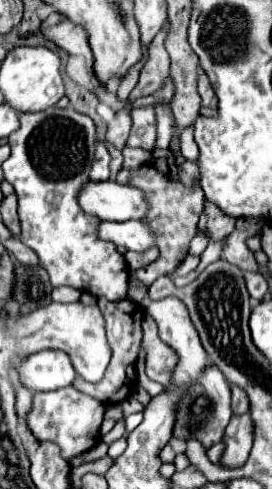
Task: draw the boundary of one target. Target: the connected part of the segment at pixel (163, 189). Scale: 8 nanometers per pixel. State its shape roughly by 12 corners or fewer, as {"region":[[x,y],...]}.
{"region":[[155,164],[119,170],[151,206],[143,220],[161,254],[131,274],[145,288],[189,254],[205,196]]}

